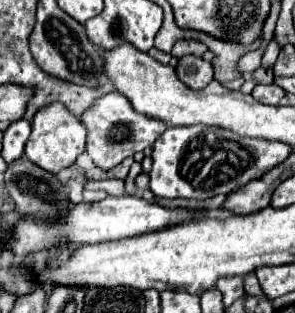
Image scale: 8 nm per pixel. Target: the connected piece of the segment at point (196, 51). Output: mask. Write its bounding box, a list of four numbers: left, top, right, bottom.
[171,40,207,58]

